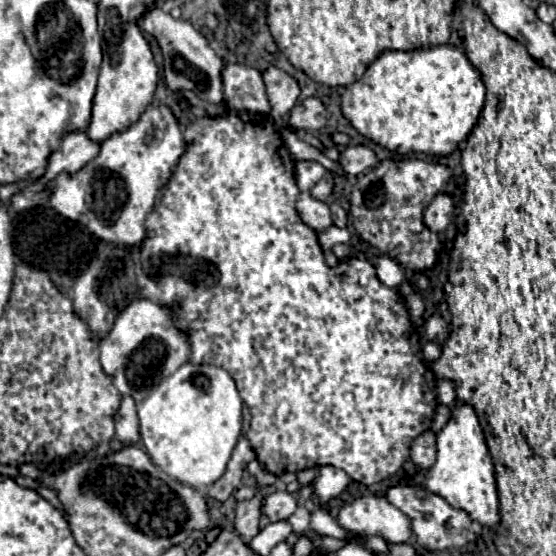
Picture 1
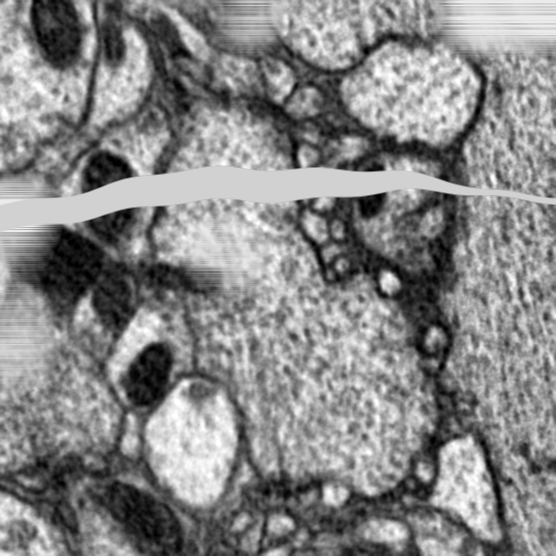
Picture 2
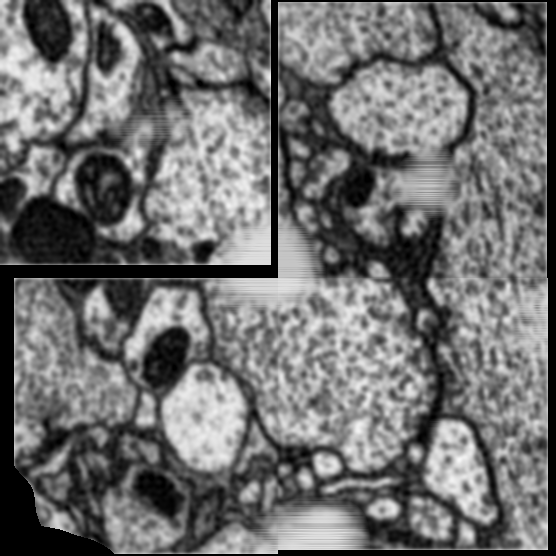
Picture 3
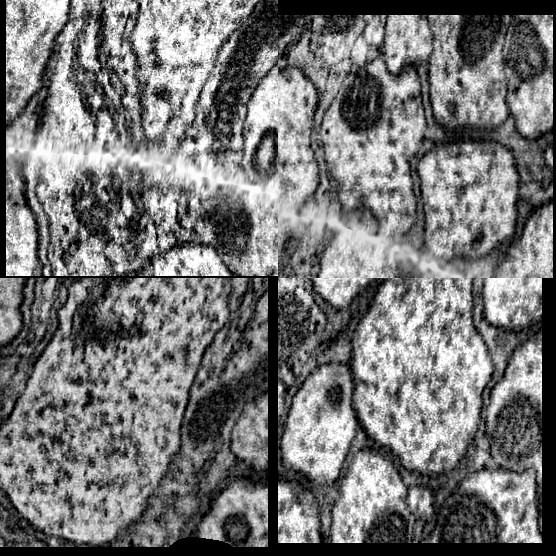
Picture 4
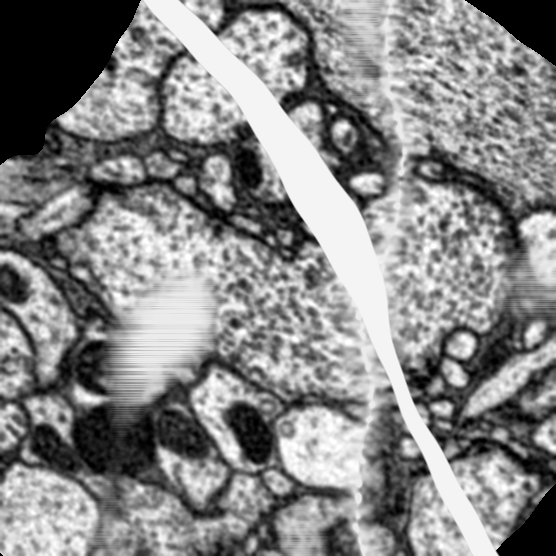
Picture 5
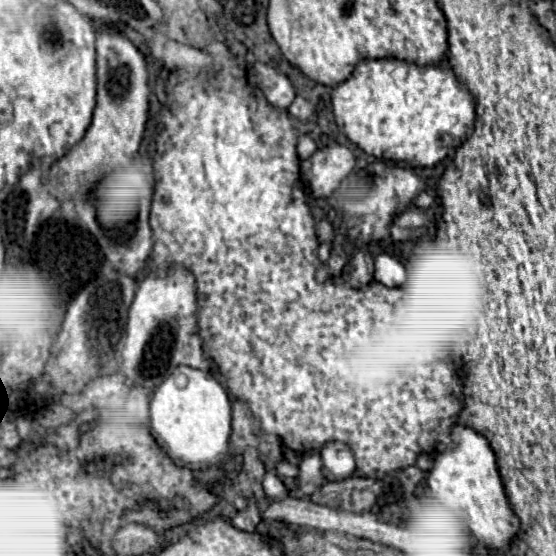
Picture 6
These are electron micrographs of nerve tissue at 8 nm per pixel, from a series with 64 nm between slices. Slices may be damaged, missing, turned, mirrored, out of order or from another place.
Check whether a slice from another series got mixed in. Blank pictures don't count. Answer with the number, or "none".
4

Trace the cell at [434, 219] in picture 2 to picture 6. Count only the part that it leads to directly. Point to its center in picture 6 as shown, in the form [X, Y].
[411, 223]

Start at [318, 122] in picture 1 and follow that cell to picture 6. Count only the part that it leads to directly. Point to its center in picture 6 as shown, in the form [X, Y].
[300, 109]

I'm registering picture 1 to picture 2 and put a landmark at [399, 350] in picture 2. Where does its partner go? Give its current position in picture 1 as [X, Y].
[398, 336]

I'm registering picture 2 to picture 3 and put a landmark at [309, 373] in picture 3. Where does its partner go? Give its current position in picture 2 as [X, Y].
[318, 396]

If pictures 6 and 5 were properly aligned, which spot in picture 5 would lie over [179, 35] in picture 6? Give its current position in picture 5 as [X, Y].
[20, 209]

